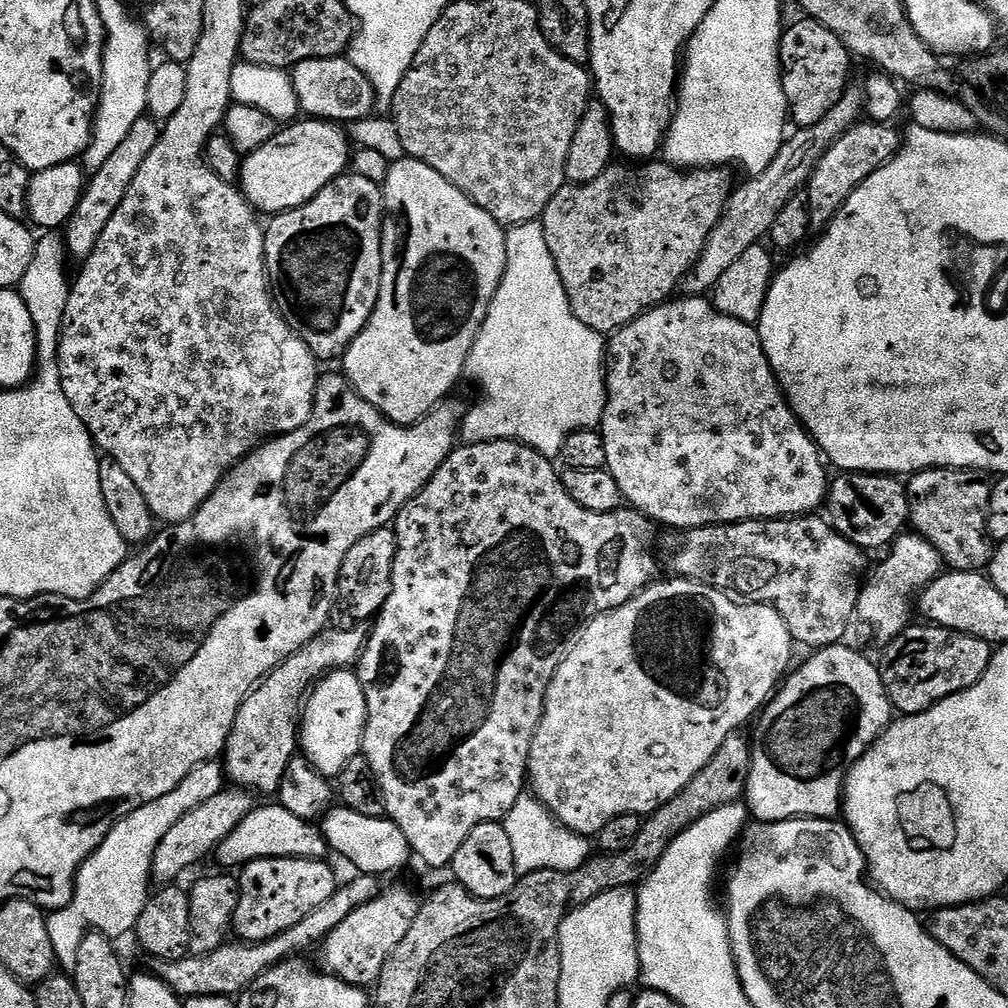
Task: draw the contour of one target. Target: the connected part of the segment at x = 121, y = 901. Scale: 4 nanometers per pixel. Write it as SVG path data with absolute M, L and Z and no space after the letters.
M219 759L207 760L170 794L162 794L162 798L154 798L154 802L146 802L138 810L134 810L129 816L122 816L108 831L108 837L101 842L98 850L92 852L92 856L86 858L76 870L76 888L72 892L72 900L65 907L51 911L46 918L47 930L50 942L54 947L57 965L59 969L71 975L78 962L78 951L82 944L82 938L88 932L101 932L103 936L117 938L135 933L138 926L138 918L142 918L142 910L146 906L150 895L150 875L152 873L152 859L154 850L166 838L166 833L173 828L182 817L190 814L194 806L202 806L214 794L224 791L226 777Z

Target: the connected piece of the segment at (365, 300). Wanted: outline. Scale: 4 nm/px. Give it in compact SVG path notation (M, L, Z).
M345 174L334 178L313 198L309 204L303 204L297 208L291 208L289 212L282 212L271 217L272 221L267 221L264 233L264 265L268 271L268 286L272 293L272 301L276 303L276 309L282 314L282 318L306 342L306 346L321 361L332 360L343 357L344 351L358 338L358 334L366 326L370 314L374 314L374 306L378 302L380 293L380 283L386 278L386 268L384 272L384 244L380 241L380 219L386 216L384 207L384 194L381 185L370 182L370 178Z

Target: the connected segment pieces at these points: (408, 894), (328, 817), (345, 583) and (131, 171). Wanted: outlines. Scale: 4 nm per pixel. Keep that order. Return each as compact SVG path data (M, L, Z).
M396 884L393 888L385 887L366 906L358 906L350 918L346 918L333 932L324 939L319 949L320 960L325 973L337 976L348 984L372 986L382 974L382 966L386 966L386 958L394 954L398 942L406 938L410 926L414 926L414 918L418 918L421 897L416 897L408 888Z
M333 806L322 817L322 831L329 849L337 852L342 859L349 860L357 873L366 876L387 877L387 872L398 871L410 860L406 834L402 834L400 827L384 816L366 818L366 814L358 814L343 806Z
M391 527L374 530L370 534L366 534L366 538L358 538L358 542L354 542L354 546L350 546L350 550L342 562L340 576L336 579L336 601L332 604L331 627L364 626L380 615L380 608L386 602L386 598L390 596L395 553L396 533Z
M151 115L141 116L126 133L126 138L120 143L118 150L114 150L114 154L106 158L105 164L97 172L91 173L74 214L62 228L64 246L71 259L73 256L76 262L83 262L92 253L94 246L98 246L98 238L102 238L102 230L106 230L110 218L114 218L114 210L122 206L122 198L126 198L126 190L130 190L130 182L134 182L134 177L138 175L142 162L146 162L150 150L158 146L160 129L161 125Z

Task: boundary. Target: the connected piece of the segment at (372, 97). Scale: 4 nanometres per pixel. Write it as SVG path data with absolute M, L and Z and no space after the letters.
M335 56L321 60L307 60L291 69L294 94L300 103L300 112L305 117L329 122L364 122L369 119L378 97L369 73L348 58Z

